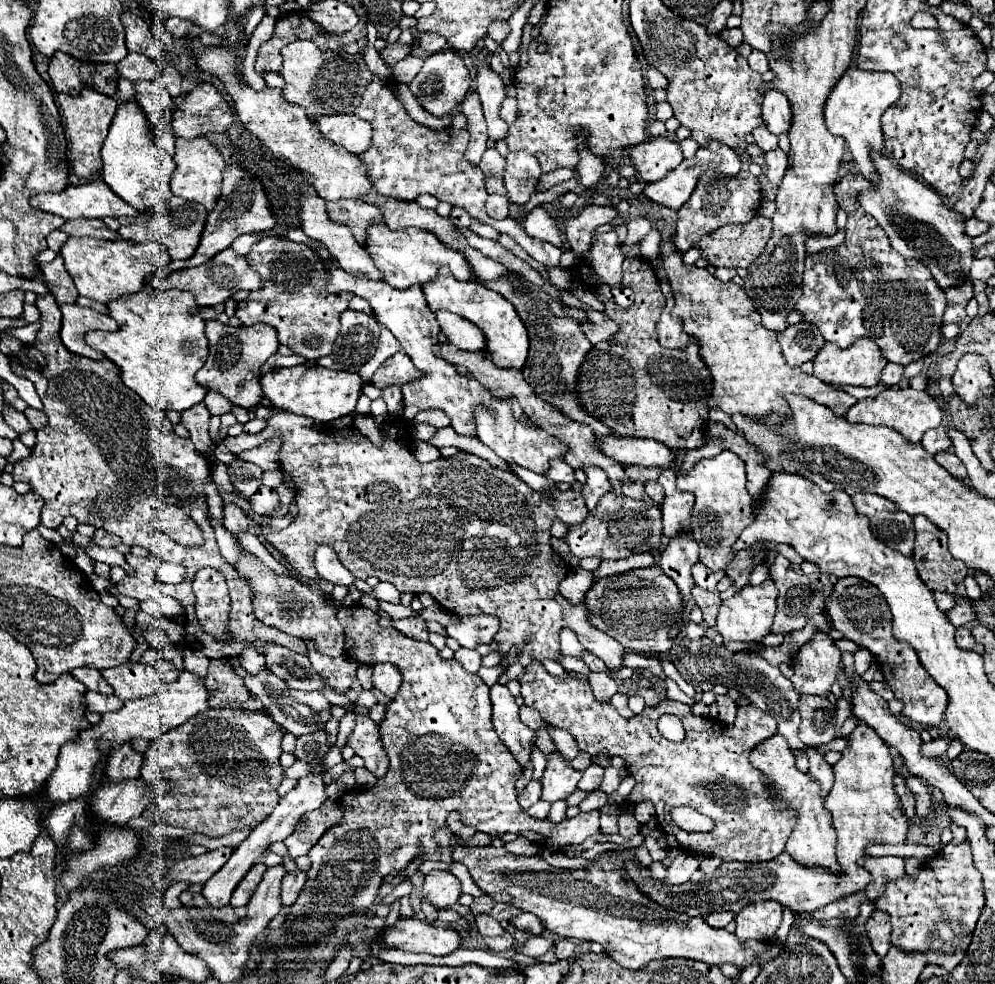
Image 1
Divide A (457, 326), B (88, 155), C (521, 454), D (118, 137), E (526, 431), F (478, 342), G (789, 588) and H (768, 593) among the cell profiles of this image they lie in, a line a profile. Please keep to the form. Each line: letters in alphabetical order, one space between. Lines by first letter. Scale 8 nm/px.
A F
B
C E
D
G
H

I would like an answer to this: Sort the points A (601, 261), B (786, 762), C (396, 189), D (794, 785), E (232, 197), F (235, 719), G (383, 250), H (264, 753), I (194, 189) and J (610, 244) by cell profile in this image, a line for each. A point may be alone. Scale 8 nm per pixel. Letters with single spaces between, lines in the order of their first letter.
A J
B D
C
E
F H
G
I

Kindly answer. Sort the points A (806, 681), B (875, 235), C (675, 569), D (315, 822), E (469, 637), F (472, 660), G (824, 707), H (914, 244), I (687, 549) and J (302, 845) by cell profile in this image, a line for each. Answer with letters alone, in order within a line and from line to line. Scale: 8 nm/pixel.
A
B
C I
D J
E
F
G
H

